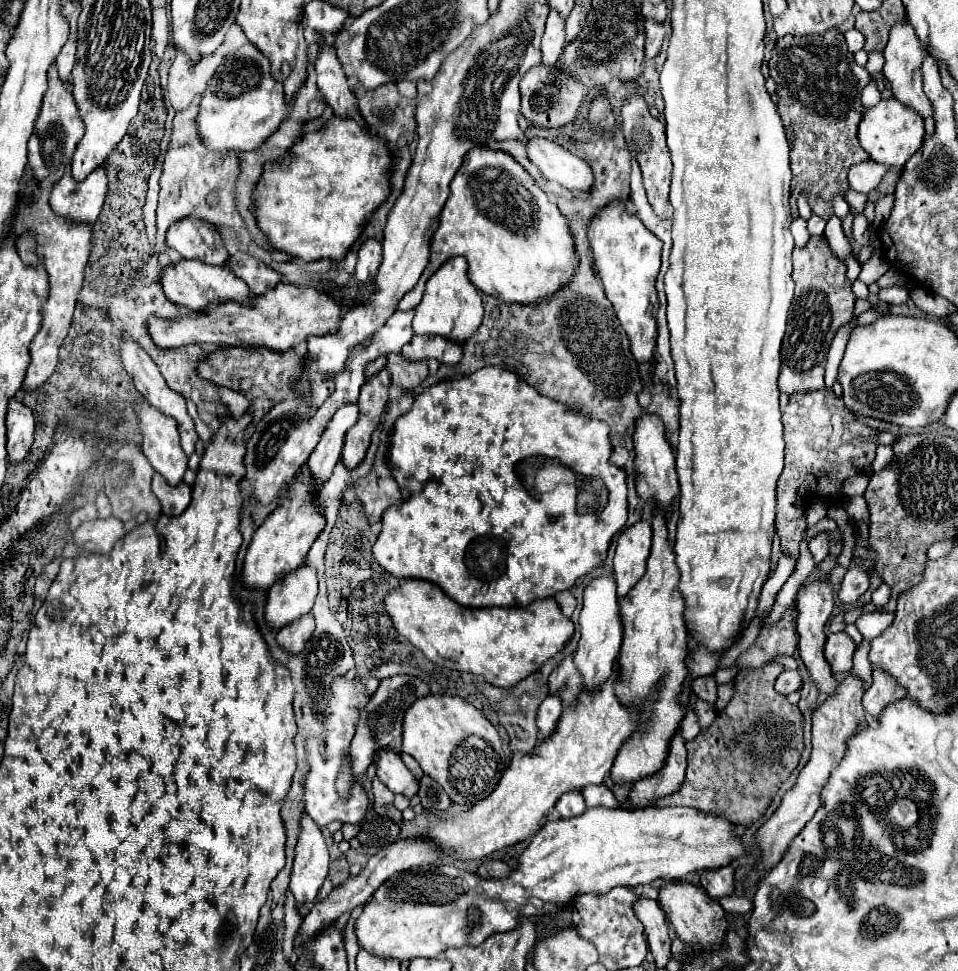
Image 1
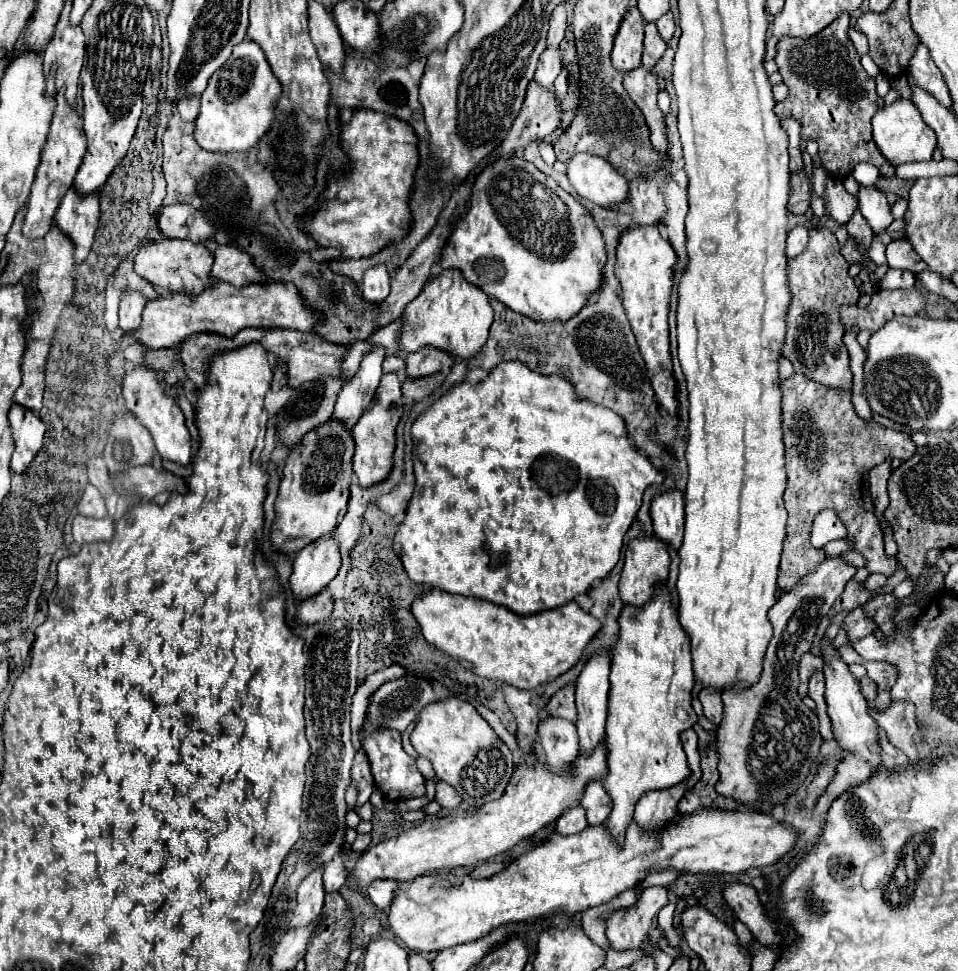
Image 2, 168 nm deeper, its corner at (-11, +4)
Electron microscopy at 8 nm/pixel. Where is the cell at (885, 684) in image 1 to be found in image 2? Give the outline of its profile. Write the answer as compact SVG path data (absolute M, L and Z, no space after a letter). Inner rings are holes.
M898 701L898 703L892 703L886 711L874 709L870 713L876 719L876 723L880 725L880 729L884 729L888 741L894 747L902 749L910 763L918 763L920 753L918 753L918 745L914 741L914 737L918 733L918 725L916 725L912 703Z

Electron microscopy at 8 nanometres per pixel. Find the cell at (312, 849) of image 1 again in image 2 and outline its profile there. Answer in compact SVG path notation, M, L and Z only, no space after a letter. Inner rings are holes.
M314 869L298 887L298 905L292 913L288 929L306 927L320 917L324 905L324 889L322 889L322 869Z

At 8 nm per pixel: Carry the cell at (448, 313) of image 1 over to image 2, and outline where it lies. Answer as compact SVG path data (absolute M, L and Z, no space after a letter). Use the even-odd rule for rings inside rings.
M442 269L438 275L430 277L422 293L404 307L400 321L404 327L400 327L398 333L398 355L414 353L422 347L436 347L452 357L470 359L482 351L488 339L492 307L488 295L468 283L458 269Z

